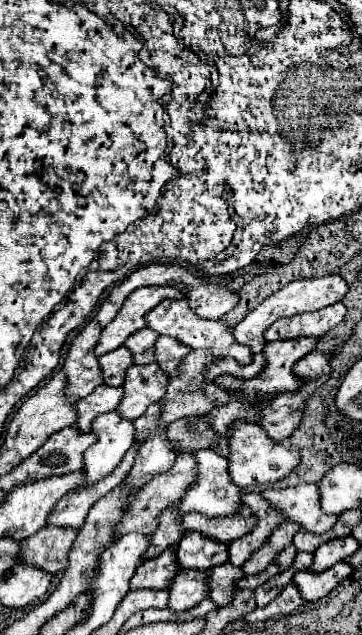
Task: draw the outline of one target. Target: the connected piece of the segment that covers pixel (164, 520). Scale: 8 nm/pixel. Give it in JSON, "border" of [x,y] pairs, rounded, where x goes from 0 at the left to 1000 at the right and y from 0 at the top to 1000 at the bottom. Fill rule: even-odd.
{"border":[[[481,792],[481,798],[464,798],[436,811],[436,827],[431,827],[425,843],[414,846],[414,858],[398,871],[398,880],[436,877],[436,871],[475,861],[481,852],[492,852],[492,846],[503,846],[508,836],[497,830],[497,814],[486,811],[486,805],[492,805],[486,798],[492,798],[492,792]]]}

